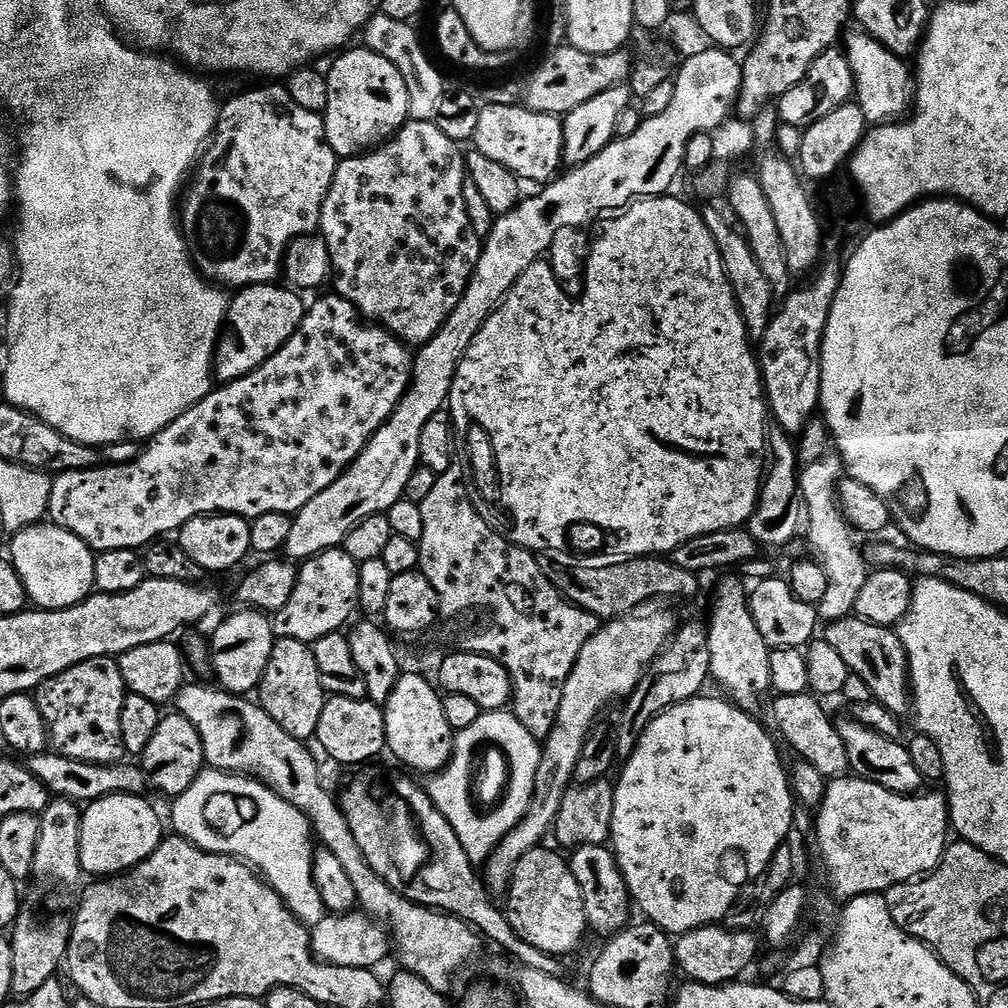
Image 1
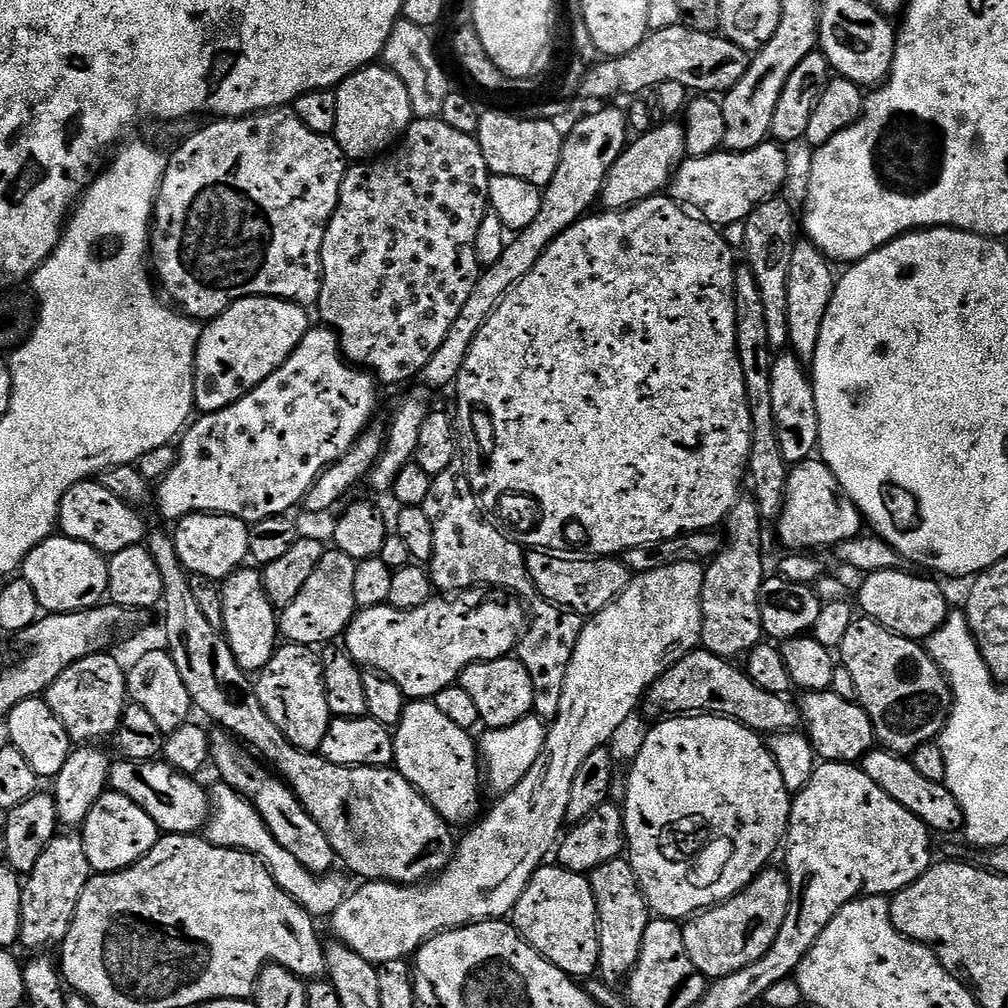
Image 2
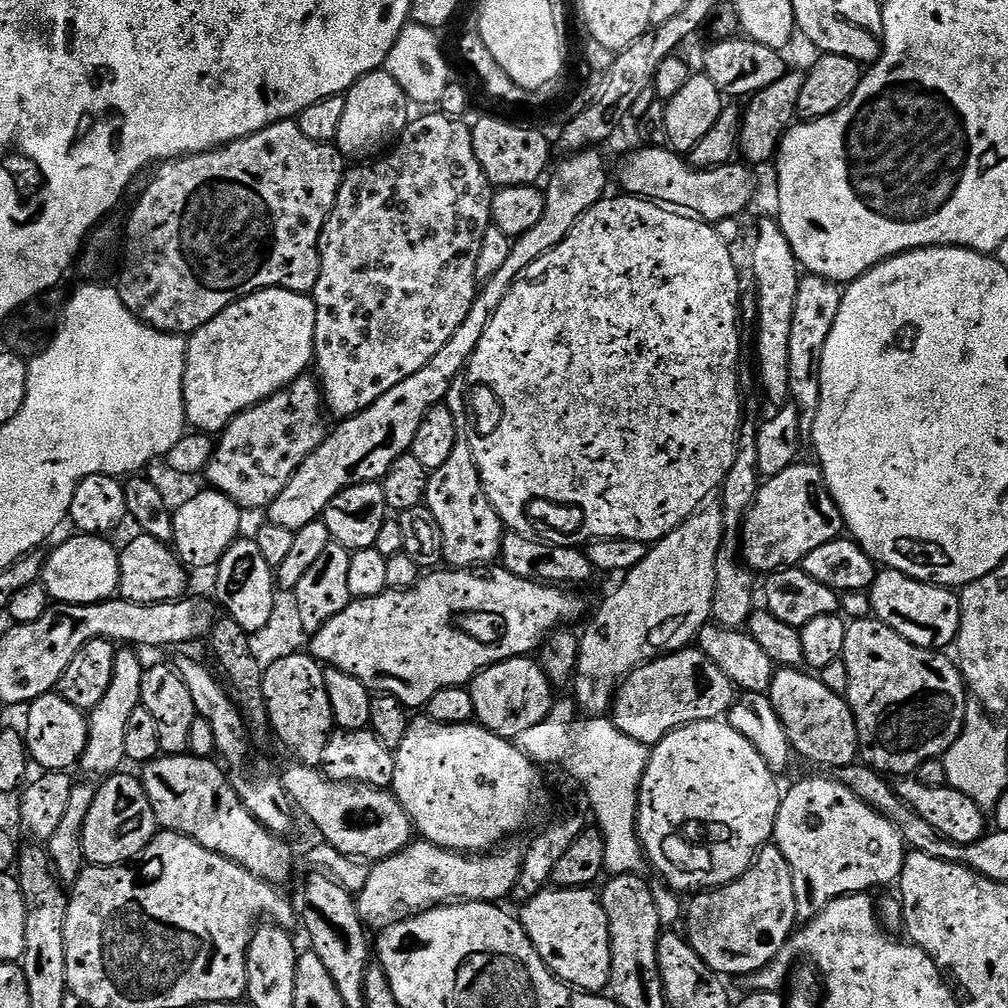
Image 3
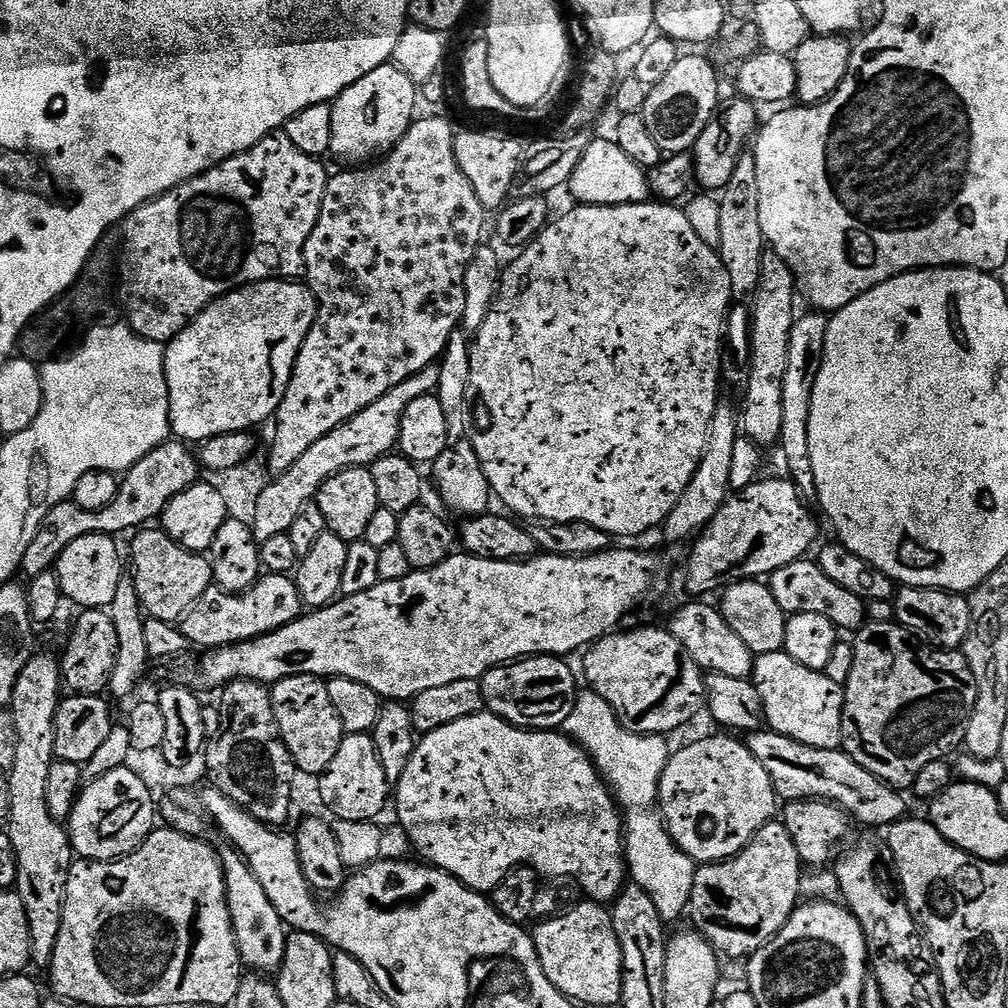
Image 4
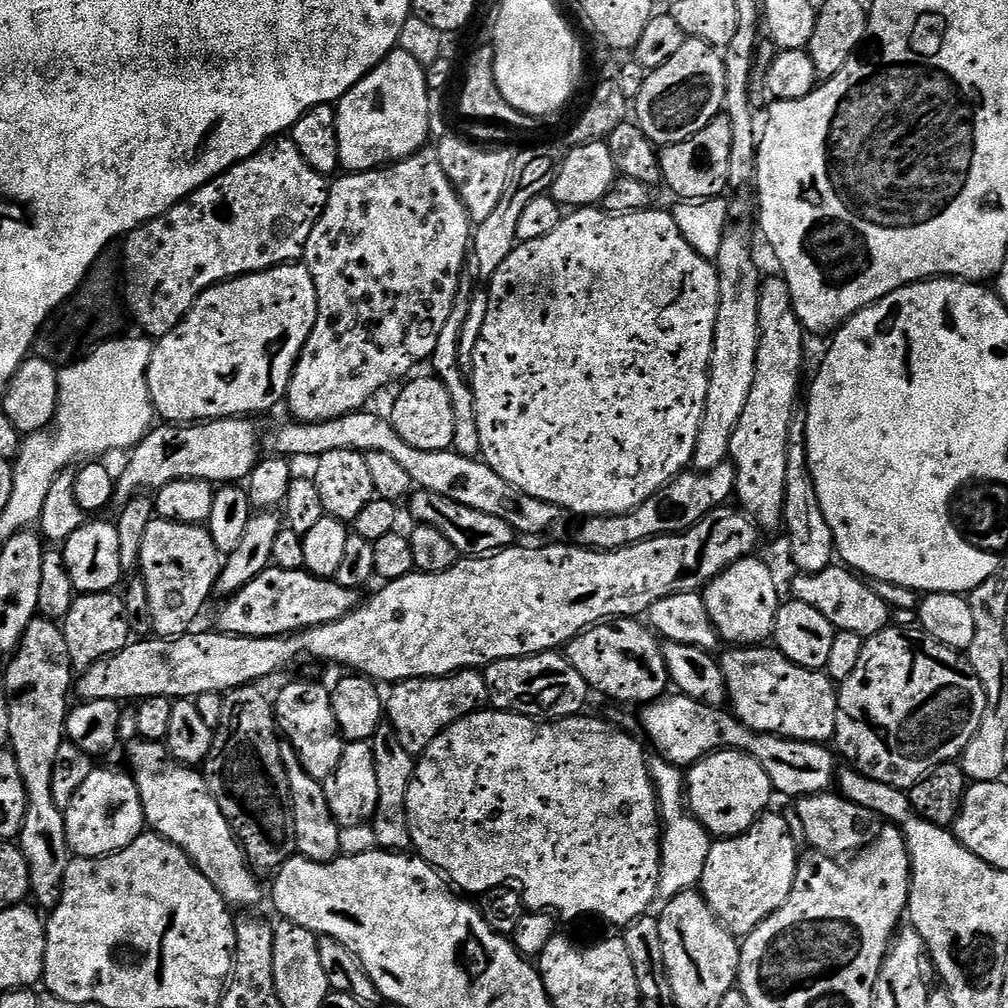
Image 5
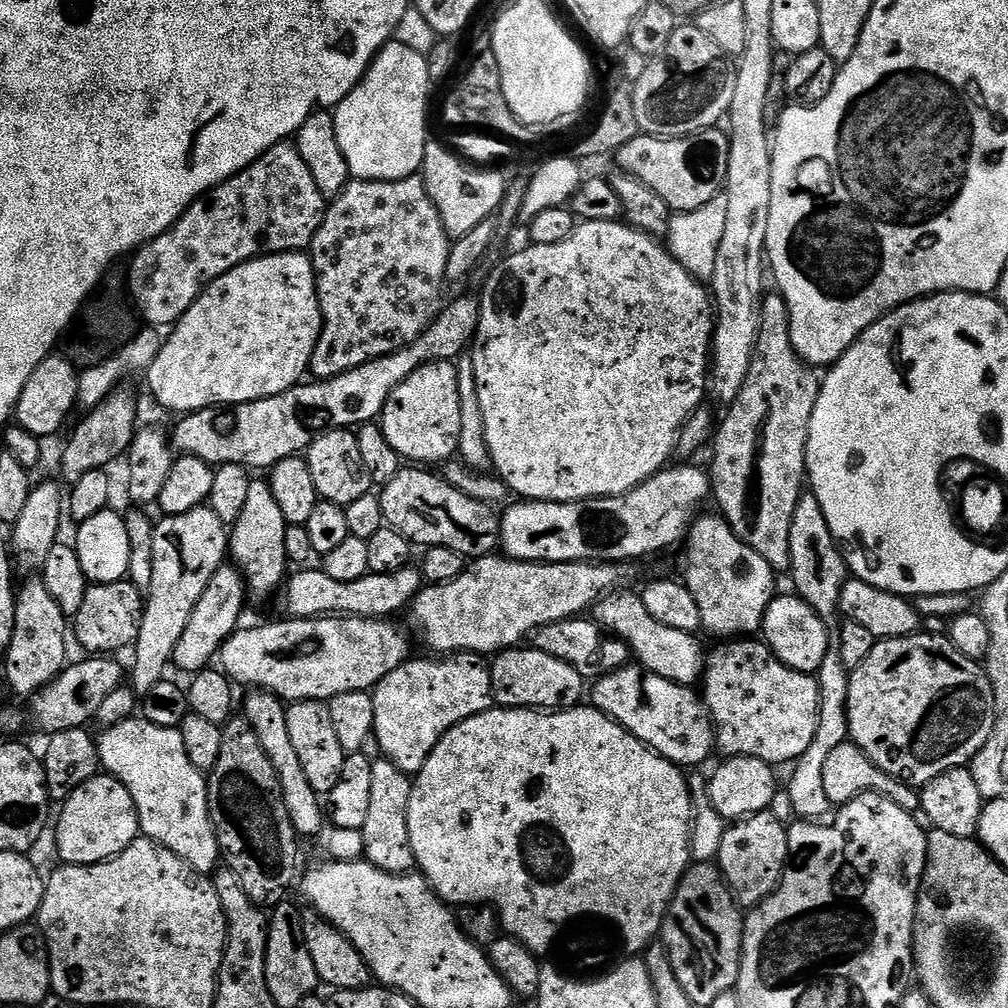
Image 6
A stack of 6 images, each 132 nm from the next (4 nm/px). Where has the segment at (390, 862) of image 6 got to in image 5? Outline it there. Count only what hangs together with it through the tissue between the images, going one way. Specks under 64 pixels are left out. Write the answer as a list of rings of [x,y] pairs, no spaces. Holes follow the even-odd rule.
[[[387,722],[378,726],[370,743],[374,750],[374,766],[378,766],[378,810],[370,822],[374,830],[376,848],[385,852],[408,852],[412,848],[412,835],[408,825],[406,794],[410,790],[416,760],[406,750],[406,746],[402,746],[398,734]]]

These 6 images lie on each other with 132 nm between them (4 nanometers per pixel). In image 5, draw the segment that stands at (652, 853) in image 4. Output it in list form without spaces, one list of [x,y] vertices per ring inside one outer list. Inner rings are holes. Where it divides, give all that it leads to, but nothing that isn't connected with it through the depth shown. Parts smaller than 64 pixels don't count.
[[[663,758],[653,759],[650,767],[652,782],[656,786],[656,798],[660,802],[662,821],[659,895],[665,901],[670,901],[678,894],[693,891],[699,885],[702,870],[706,870],[706,858],[710,858],[714,840],[686,807],[685,773],[675,764],[671,764],[669,760]]]

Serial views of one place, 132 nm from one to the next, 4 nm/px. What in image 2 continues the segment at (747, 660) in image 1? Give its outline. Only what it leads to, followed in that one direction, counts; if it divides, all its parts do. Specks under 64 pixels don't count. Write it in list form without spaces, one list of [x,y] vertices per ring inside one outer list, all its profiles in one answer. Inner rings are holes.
[[[742,496],[731,508],[724,523],[727,540],[721,552],[707,565],[703,582],[703,628],[701,645],[705,651],[724,659],[743,657],[763,639],[760,592],[766,579],[762,556],[763,520],[756,501]]]

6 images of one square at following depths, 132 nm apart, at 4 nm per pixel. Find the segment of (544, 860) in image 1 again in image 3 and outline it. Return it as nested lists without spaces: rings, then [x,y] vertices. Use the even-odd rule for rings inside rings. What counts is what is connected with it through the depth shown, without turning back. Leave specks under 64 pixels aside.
[[[549,886],[530,898],[528,903],[519,909],[518,919],[526,930],[534,950],[546,962],[546,966],[562,983],[581,992],[600,994],[607,989],[610,982],[610,930],[606,910],[601,904],[599,895],[591,887],[562,888]]]

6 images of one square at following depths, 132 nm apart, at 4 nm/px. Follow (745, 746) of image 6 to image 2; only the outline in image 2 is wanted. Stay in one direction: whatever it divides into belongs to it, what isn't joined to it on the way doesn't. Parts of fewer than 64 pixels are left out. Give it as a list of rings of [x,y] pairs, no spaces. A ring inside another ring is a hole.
[[[831,690],[827,692],[806,692],[799,697],[798,707],[803,731],[812,744],[817,757],[824,762],[856,764],[864,755],[873,751],[877,743],[872,720],[856,700],[838,698]]]

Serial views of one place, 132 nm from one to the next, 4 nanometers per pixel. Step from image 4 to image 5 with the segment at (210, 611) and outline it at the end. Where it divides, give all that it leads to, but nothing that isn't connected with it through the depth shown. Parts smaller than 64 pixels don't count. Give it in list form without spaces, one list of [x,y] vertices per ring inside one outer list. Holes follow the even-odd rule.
[[[269,566],[265,572],[258,574],[254,582],[242,586],[234,596],[223,601],[220,613],[216,616],[215,627],[228,636],[253,636],[266,638],[267,636],[287,636],[294,632],[302,632],[305,628],[317,628],[330,622],[338,622],[346,618],[361,603],[362,596],[357,589],[342,586],[335,578],[315,576],[307,570],[282,570]]]

